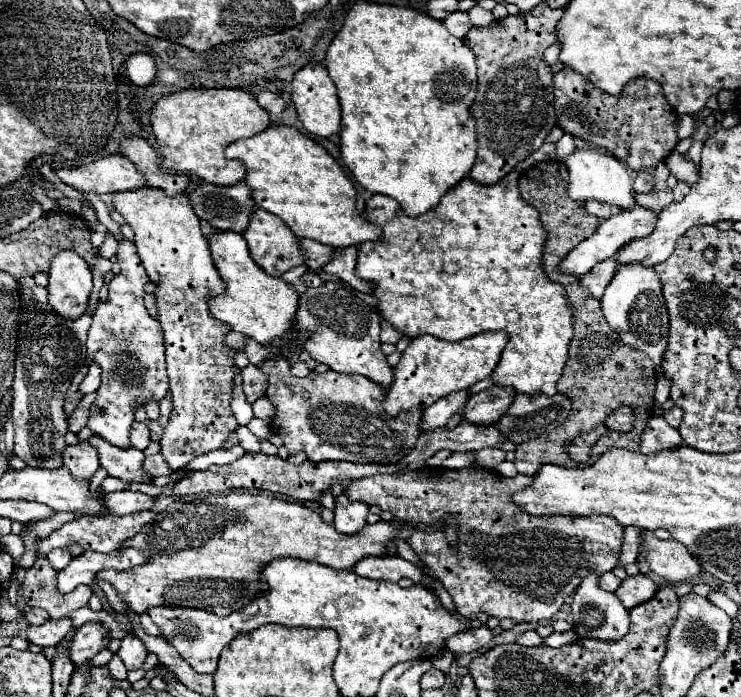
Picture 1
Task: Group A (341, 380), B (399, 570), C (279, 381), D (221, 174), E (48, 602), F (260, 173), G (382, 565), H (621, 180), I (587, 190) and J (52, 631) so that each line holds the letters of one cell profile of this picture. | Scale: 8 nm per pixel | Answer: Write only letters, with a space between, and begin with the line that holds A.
A C
B G
D
E
F
H I
J

